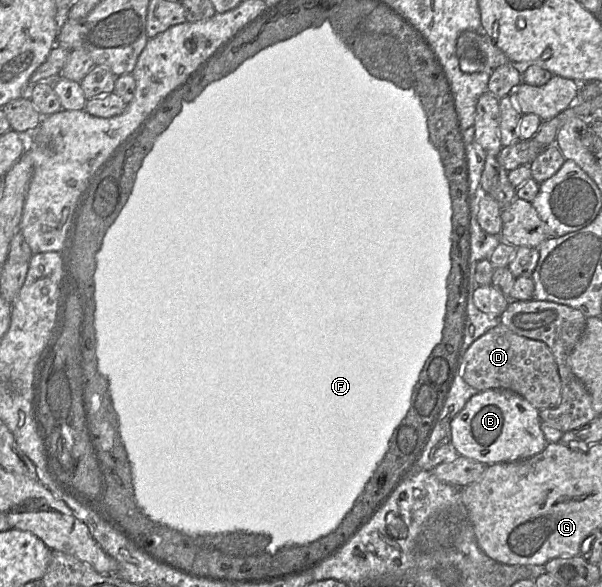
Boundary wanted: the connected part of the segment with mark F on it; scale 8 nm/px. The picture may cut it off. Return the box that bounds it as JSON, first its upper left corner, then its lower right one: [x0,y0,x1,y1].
[95,22,451,553]

